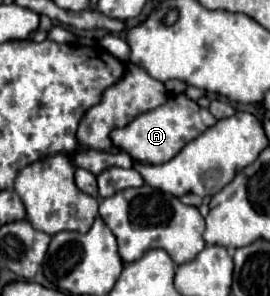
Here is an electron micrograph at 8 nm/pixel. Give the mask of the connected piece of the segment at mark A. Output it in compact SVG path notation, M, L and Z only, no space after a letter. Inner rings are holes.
M177 94L177 96L171 96L167 104L135 116L127 126L111 130L109 136L111 136L113 146L127 152L135 162L163 164L171 160L187 142L197 138L215 122L217 122L215 116L211 116L207 108L201 108L197 102L193 102L185 94Z

